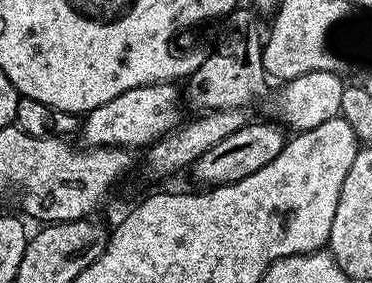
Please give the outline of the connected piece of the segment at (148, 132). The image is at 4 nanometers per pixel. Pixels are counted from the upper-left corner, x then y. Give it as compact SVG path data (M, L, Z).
M174 82L154 83L137 89L129 89L121 93L121 97L113 97L113 101L105 101L97 109L86 112L83 123L83 135L88 144L93 147L125 147L128 149L146 149L156 143L162 135L169 133L174 127L180 126L179 99L181 103L181 91L178 91Z

